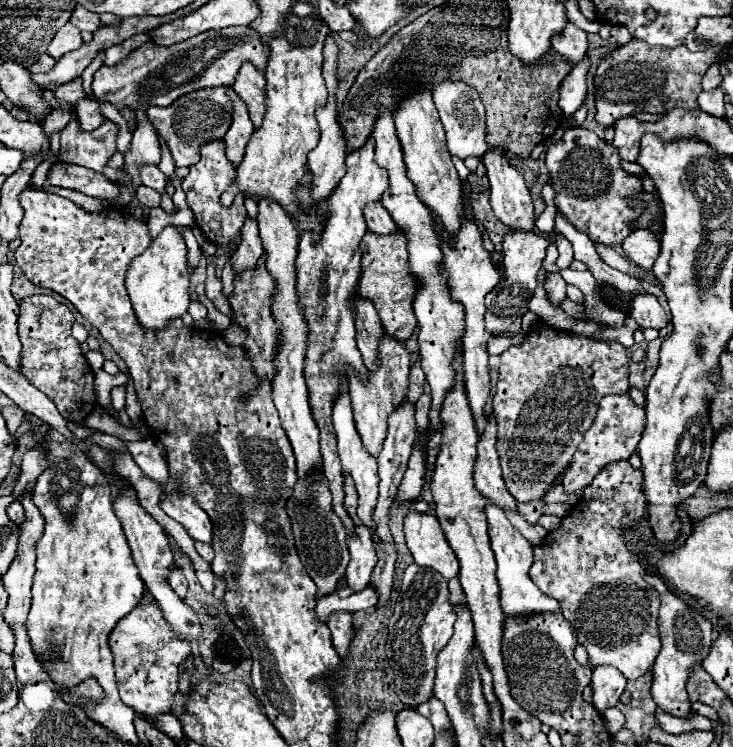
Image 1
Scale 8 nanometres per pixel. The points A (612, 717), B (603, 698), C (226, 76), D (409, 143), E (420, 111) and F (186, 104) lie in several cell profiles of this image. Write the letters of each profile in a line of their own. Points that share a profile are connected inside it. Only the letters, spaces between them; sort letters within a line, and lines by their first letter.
A
B
C
D E
F

